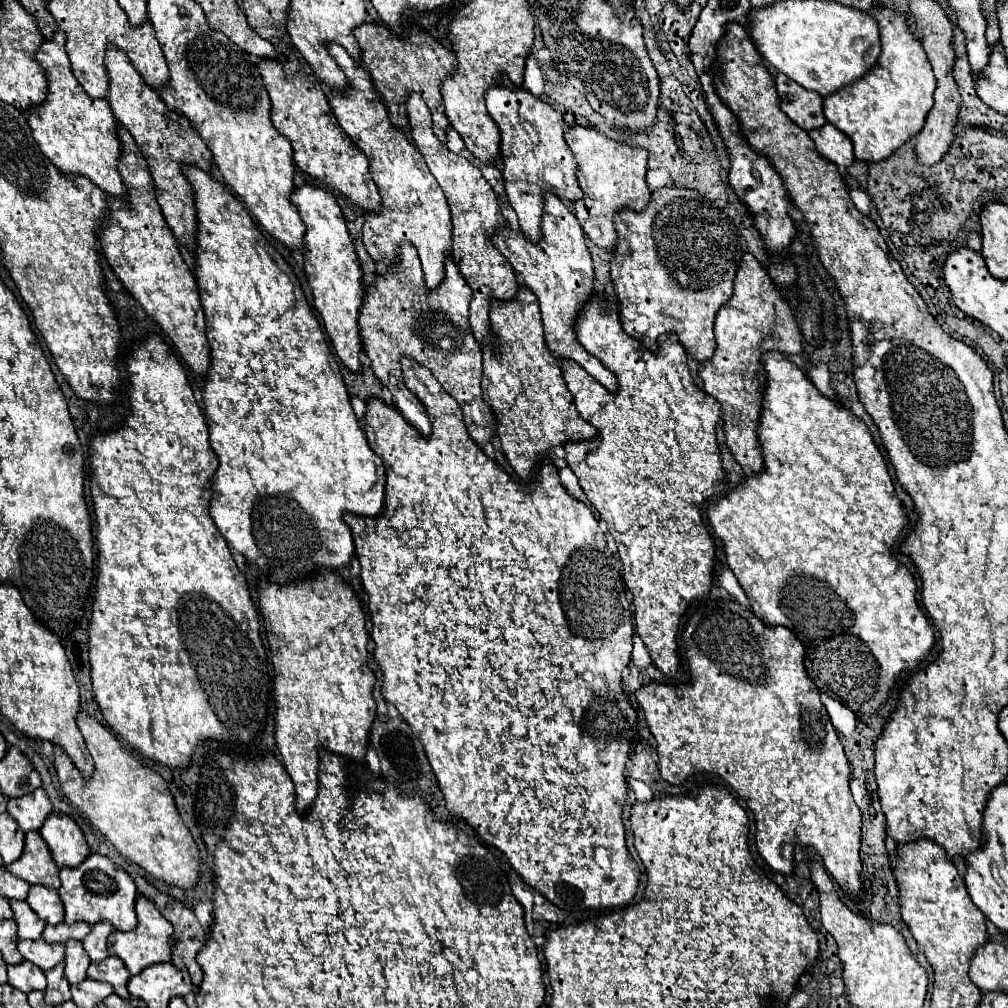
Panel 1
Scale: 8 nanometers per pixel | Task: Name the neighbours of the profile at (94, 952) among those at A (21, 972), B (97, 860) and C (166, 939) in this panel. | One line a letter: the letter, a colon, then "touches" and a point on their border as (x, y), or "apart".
A: apart
B: touches (105, 921)
C: touches (106, 943)

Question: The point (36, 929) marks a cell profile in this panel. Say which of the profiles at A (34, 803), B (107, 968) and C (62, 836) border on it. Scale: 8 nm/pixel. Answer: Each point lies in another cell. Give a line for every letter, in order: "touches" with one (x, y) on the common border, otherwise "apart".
A: apart
B: apart
C: apart

